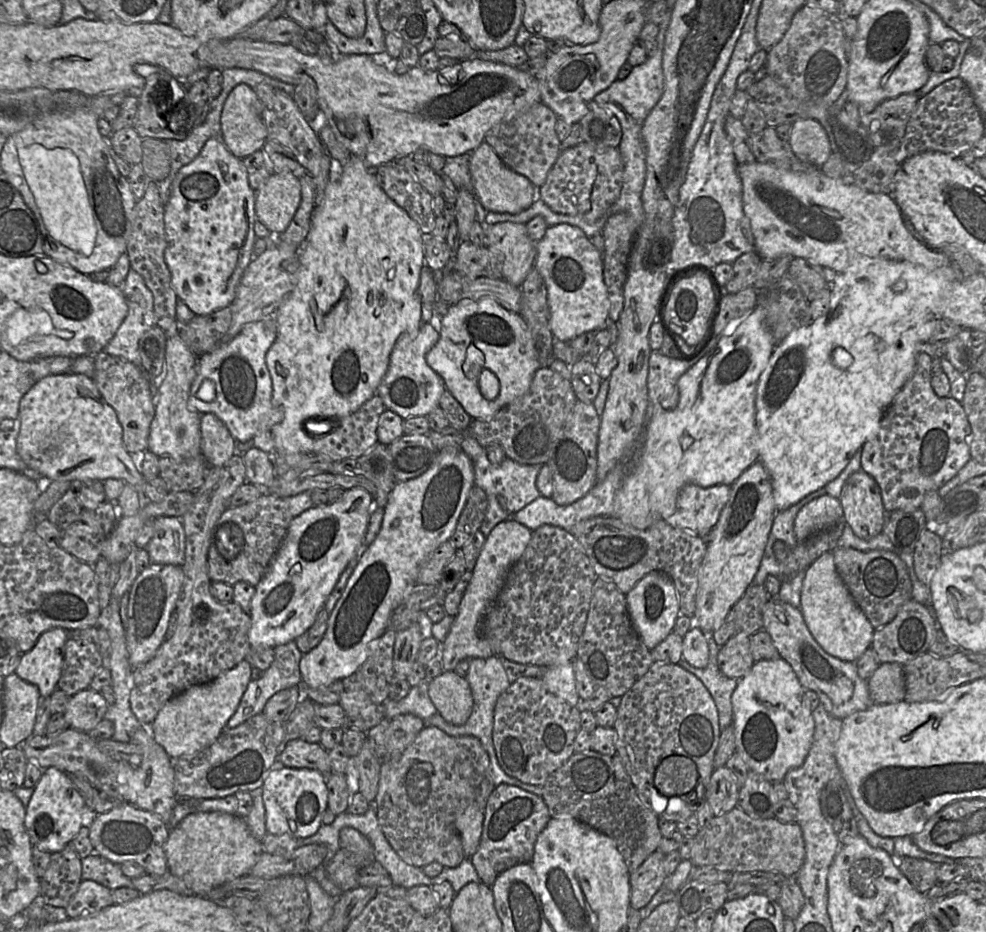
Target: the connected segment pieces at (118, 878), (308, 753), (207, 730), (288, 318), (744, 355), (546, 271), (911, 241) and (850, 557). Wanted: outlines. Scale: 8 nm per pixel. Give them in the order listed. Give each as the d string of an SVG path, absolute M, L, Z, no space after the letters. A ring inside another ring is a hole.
M95 851L81 860L81 867L82 880L95 881L112 891L132 885L132 879L122 872L120 865L111 862Z
M304 739L291 740L285 744L278 759L285 767L309 768L324 776L332 773L328 751L320 743L308 743Z
M243 660L212 681L193 685L163 705L151 724L152 736L170 758L196 755L217 739L251 681L252 668L247 660Z
M352 155L349 162L341 168L335 166L334 163L323 198L312 212L309 232L299 251L299 268L294 286L274 315L277 324L277 338L266 353L266 365L273 386L272 403L275 407L281 406L284 410L283 420L270 429L276 452L312 453L314 438L310 436L311 433L321 436L328 433L328 428L332 427L330 425L316 432L318 429L315 427L323 426L322 422L318 422L319 420L339 421L341 418L355 412L377 393L377 388L388 369L390 355L398 337L403 333L417 333L423 323L421 319L422 301L418 293L418 286L421 270L425 265L425 237L426 235L421 232L418 223L385 193L378 184L373 171L366 168L361 159ZM311 299L315 299L318 313L322 316L322 331L318 330L315 317L310 309Z
M756 305L743 320L739 321L732 327L732 329L729 329L727 333L721 333L713 338L713 340L694 359L694 365L679 378L677 382L679 400L676 407L673 409L665 409L662 407L661 409L654 411L647 426L646 439L642 447L639 460L624 478L621 486L615 494L612 517L619 518L622 522L637 529L645 530L658 520L666 521L666 519L675 512L677 496L679 491L685 485L689 483L695 483L702 487L709 487L718 484L733 485L733 483L748 467L759 460L758 452L754 447L756 389L760 375L766 368L775 347L776 344L766 324L765 308L758 305Z
M567 223L548 226L543 238L536 242L535 268L546 286L550 329L556 340L570 342L583 333L605 327L609 318L610 302L603 279L602 255L580 228Z
M755 161L738 165L738 174L743 185L743 211L750 220L755 251L762 260L791 255L807 259L812 264L831 268L837 273L863 256L909 261L927 270L951 263L950 258L941 250L930 248L909 232L892 195L869 192L852 182L828 177L821 169L796 172L772 163Z
M850 547L836 548L832 552L838 574L875 629L892 621L901 606L912 599L912 582L898 552L859 551Z

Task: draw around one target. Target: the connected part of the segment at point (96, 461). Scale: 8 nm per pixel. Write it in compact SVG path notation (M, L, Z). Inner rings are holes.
M65 373L59 375L50 375L38 381L21 399L19 406L19 415L17 419L17 443L16 450L25 464L33 470L40 473L43 478L49 481L80 481L80 480L98 480L119 479L125 484L132 486L139 495L140 508L148 503L144 494L145 479L139 472L139 462L136 462L123 444L123 430L118 421L115 410L106 403L92 378L82 374Z

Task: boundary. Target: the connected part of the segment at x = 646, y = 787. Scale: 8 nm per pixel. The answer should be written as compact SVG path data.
M654 661L648 671L621 697L617 708L615 748L642 803L659 819L682 822L694 814L693 800L688 796L661 797L652 785L660 762L678 754L690 758L696 767L698 780L694 787L695 802L706 800L712 776L714 756L721 729L715 702L705 685L678 663Z

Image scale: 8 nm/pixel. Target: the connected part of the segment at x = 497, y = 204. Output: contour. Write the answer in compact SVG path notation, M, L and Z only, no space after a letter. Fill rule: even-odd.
M485 140L471 152L469 170L481 203L487 211L517 214L529 208L536 199L537 188L531 181L507 167Z

